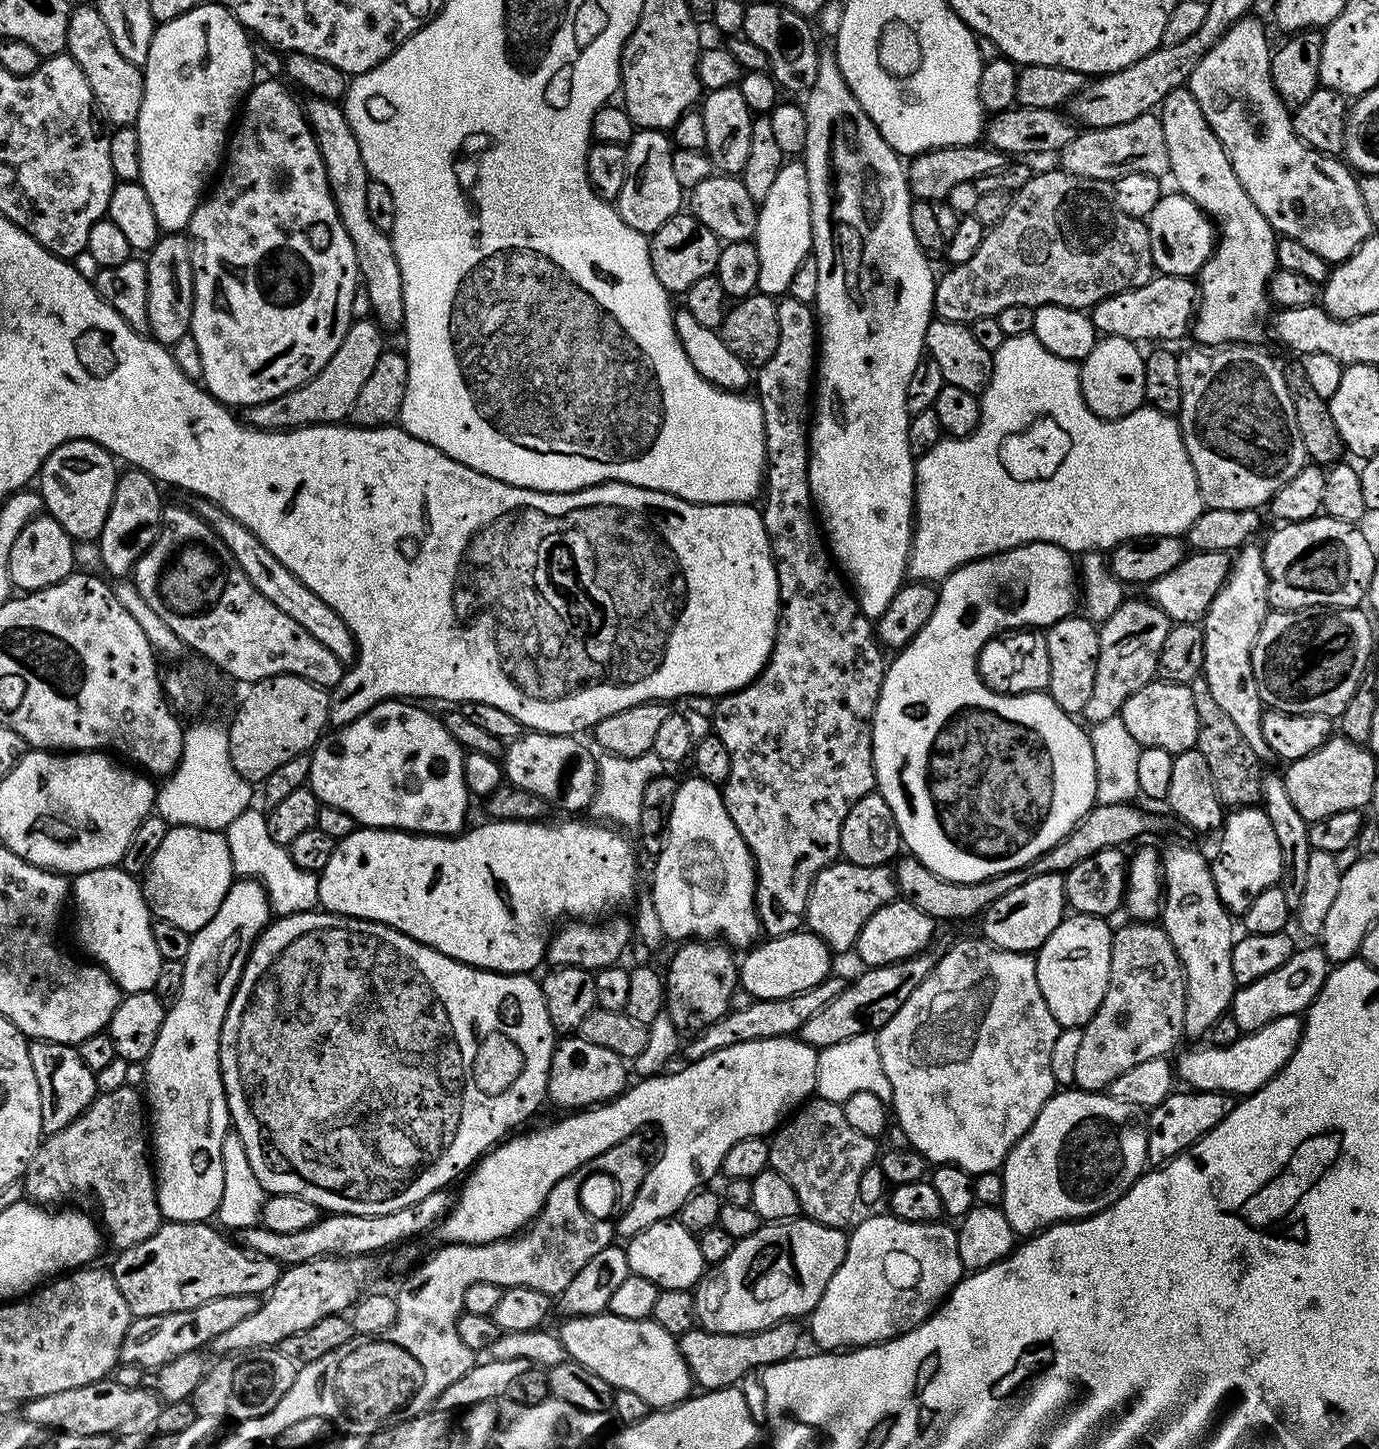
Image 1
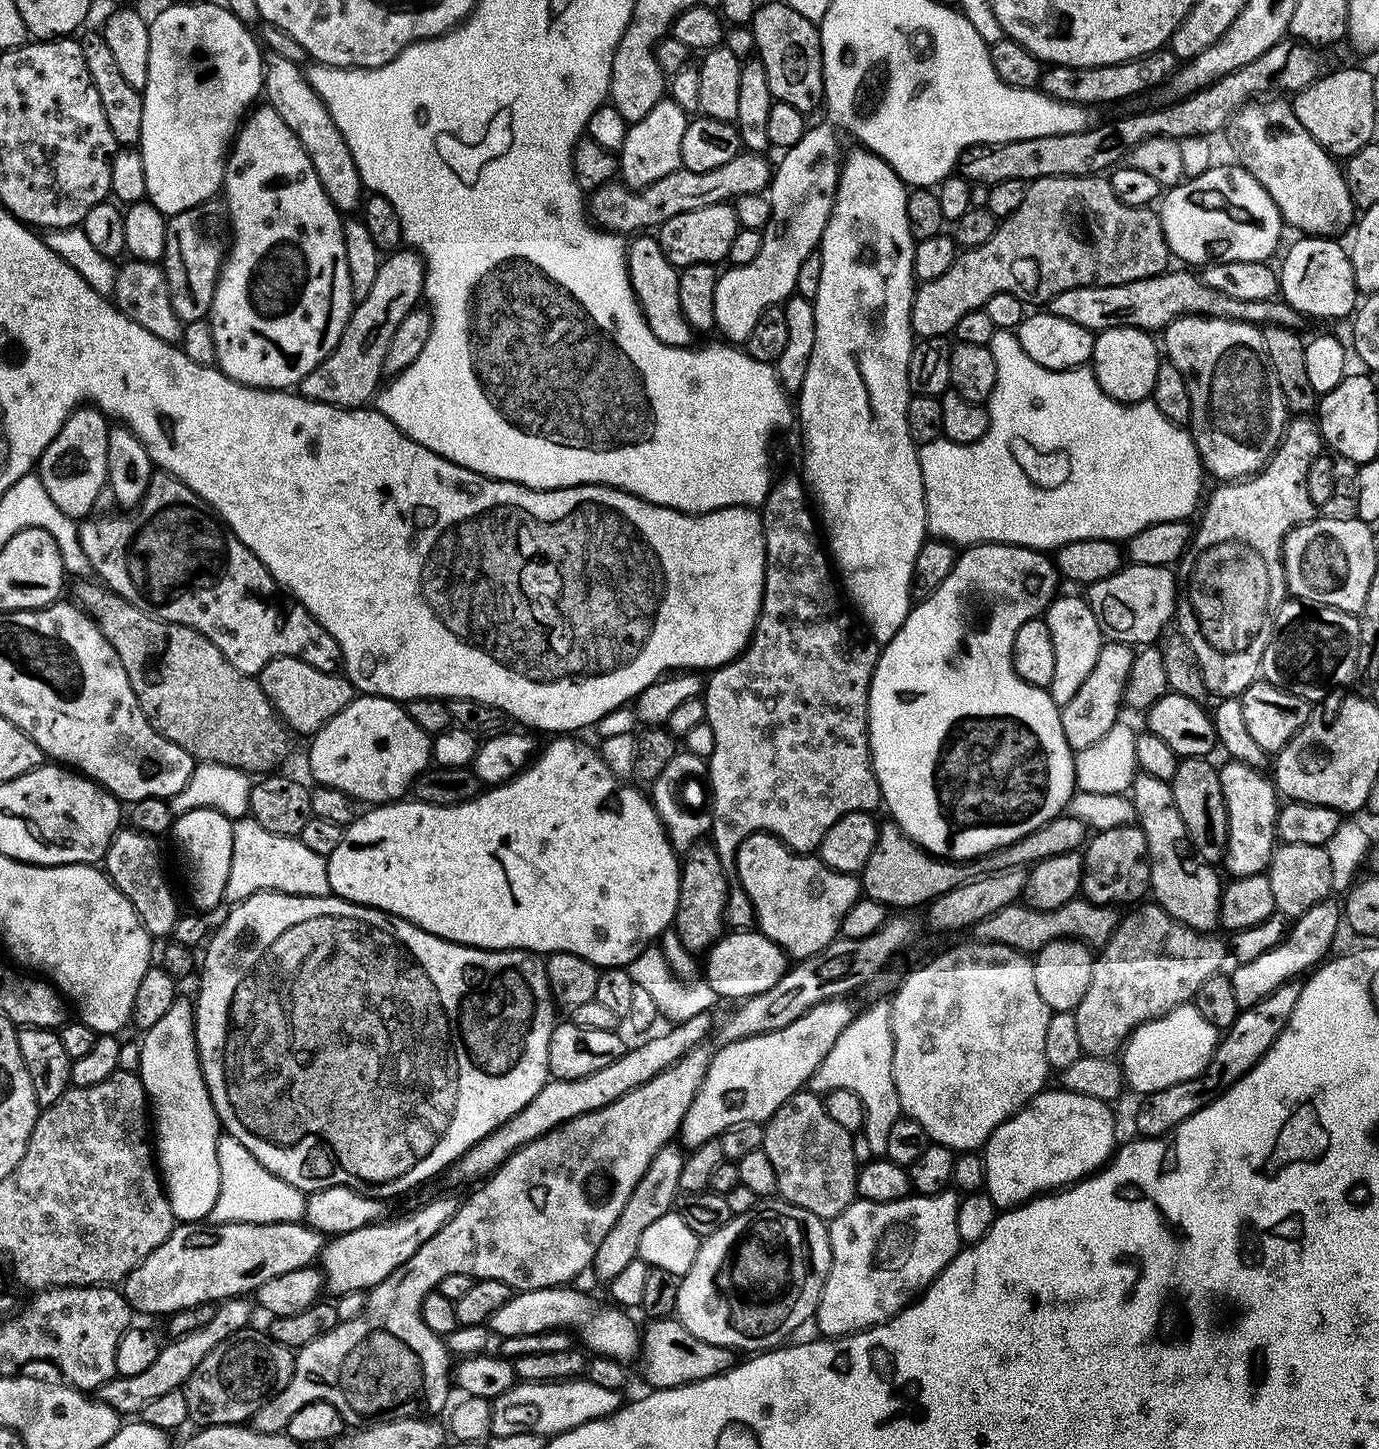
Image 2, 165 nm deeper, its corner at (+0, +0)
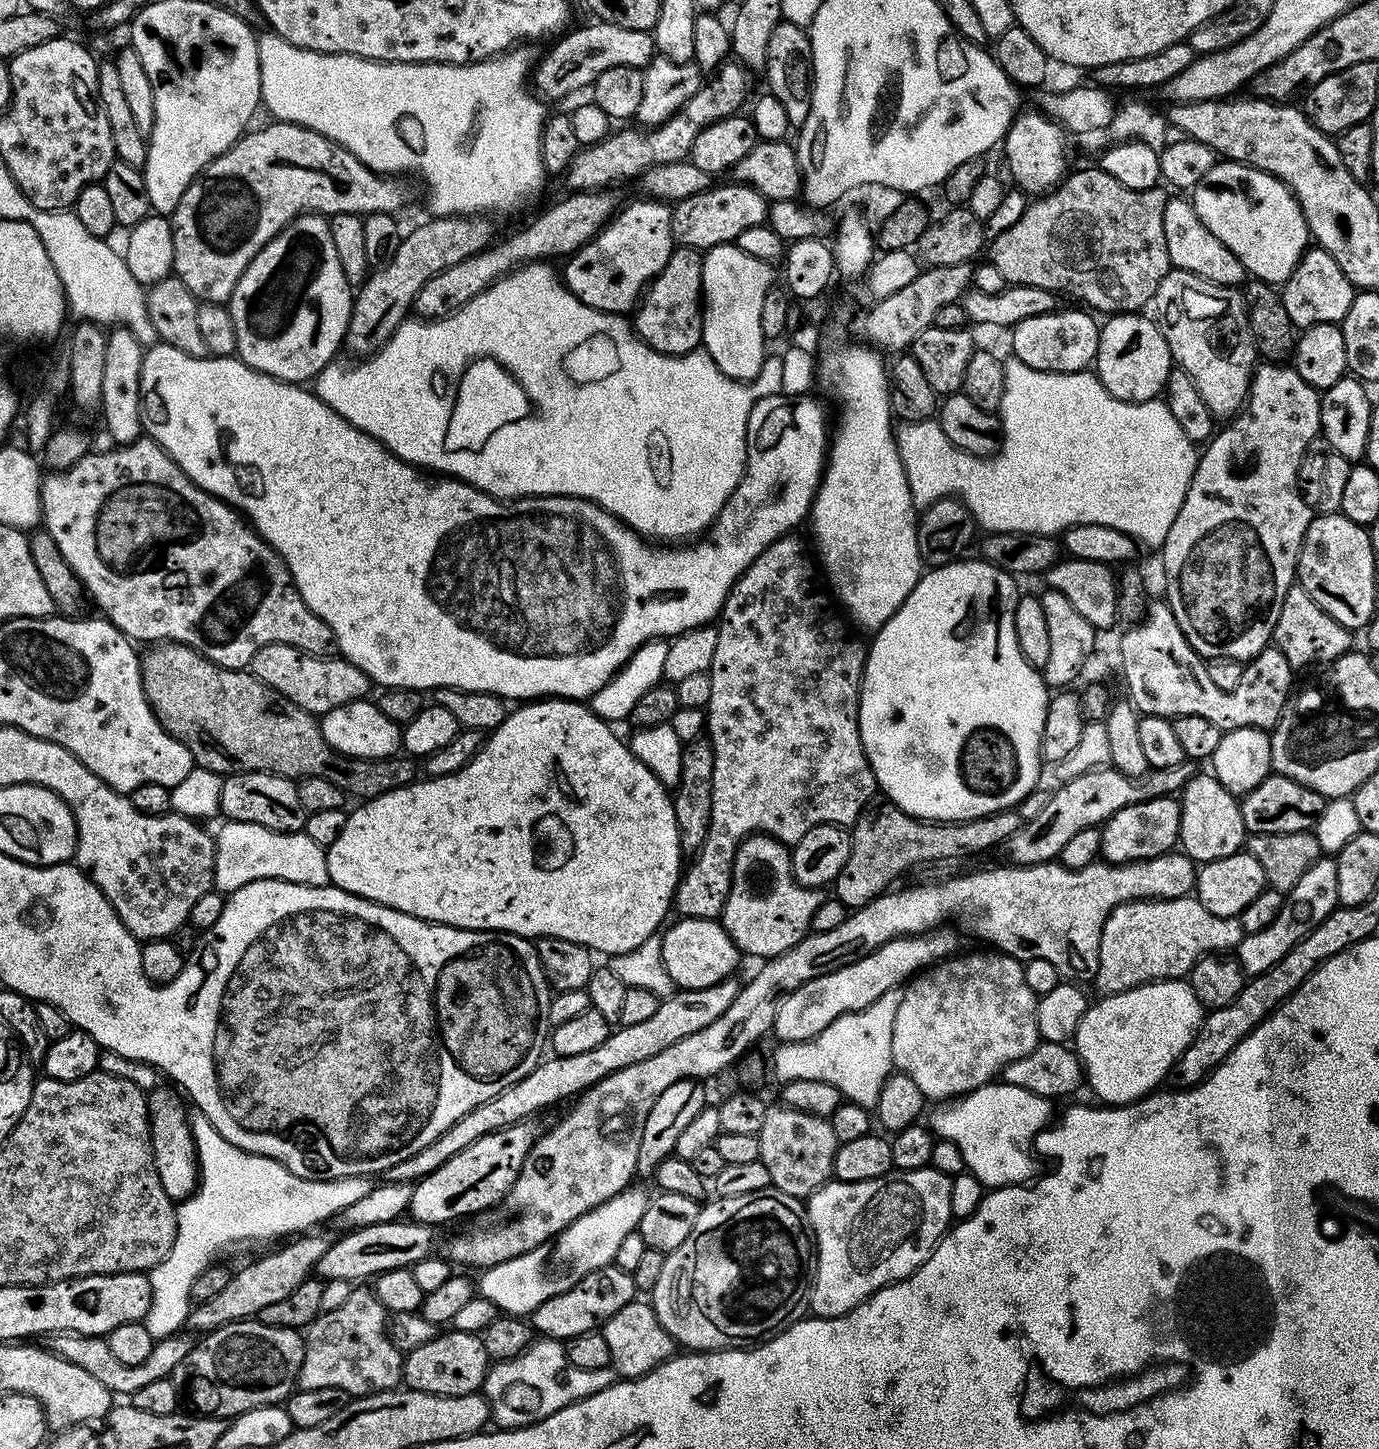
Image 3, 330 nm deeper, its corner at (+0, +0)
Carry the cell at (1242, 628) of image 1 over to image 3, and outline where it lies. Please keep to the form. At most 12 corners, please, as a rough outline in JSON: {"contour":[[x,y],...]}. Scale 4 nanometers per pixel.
{"contour":[[1284,362],[1199,453],[1162,545],[1205,661],[1273,643],[1321,393]]}

